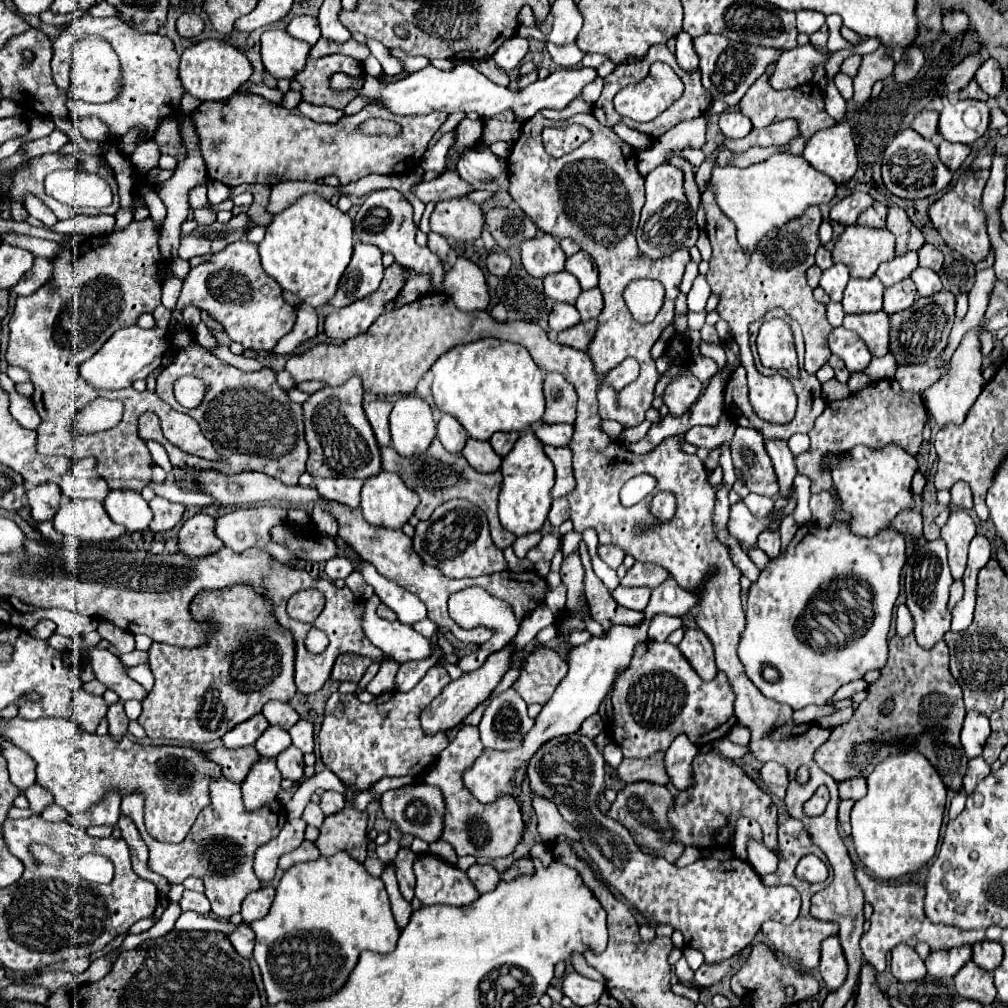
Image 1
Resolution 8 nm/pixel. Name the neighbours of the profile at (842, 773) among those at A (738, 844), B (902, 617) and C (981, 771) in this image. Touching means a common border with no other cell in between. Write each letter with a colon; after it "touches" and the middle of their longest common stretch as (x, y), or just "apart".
A: apart
B: touches (904, 636)
C: touches (964, 774)

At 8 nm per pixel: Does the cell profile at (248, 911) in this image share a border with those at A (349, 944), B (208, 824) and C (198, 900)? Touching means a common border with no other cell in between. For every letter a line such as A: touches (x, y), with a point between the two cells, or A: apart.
A: touches (269, 909)
B: touches (246, 896)
C: apart

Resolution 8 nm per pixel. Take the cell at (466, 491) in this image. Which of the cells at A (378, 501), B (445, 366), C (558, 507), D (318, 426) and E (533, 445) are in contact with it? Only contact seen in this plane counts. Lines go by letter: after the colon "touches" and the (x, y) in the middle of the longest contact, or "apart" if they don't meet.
A: touches (405, 486)
B: touches (446, 448)
C: apart
D: touches (380, 458)
E: touches (497, 511)

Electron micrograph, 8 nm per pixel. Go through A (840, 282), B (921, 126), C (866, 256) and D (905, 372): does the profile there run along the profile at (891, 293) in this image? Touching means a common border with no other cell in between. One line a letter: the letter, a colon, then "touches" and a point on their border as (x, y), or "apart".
A: apart
B: apart
C: apart
D: apart

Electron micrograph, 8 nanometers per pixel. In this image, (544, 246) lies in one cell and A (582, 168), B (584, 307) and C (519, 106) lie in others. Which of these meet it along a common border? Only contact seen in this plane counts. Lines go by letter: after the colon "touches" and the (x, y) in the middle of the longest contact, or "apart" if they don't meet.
A: touches (552, 236)
B: apart
C: apart

